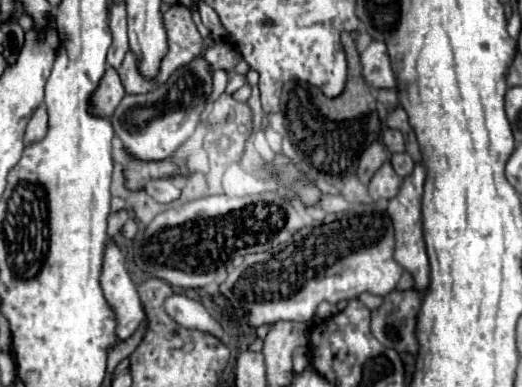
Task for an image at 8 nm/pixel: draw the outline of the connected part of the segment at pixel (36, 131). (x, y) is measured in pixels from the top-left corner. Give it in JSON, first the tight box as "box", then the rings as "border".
{"box":[25,105,47,143],"border":[[[41,105],[35,115],[31,117],[29,125],[27,125],[27,131],[25,131],[25,143],[33,143],[33,141],[39,141],[47,135],[47,111],[45,111],[45,105]]]}

